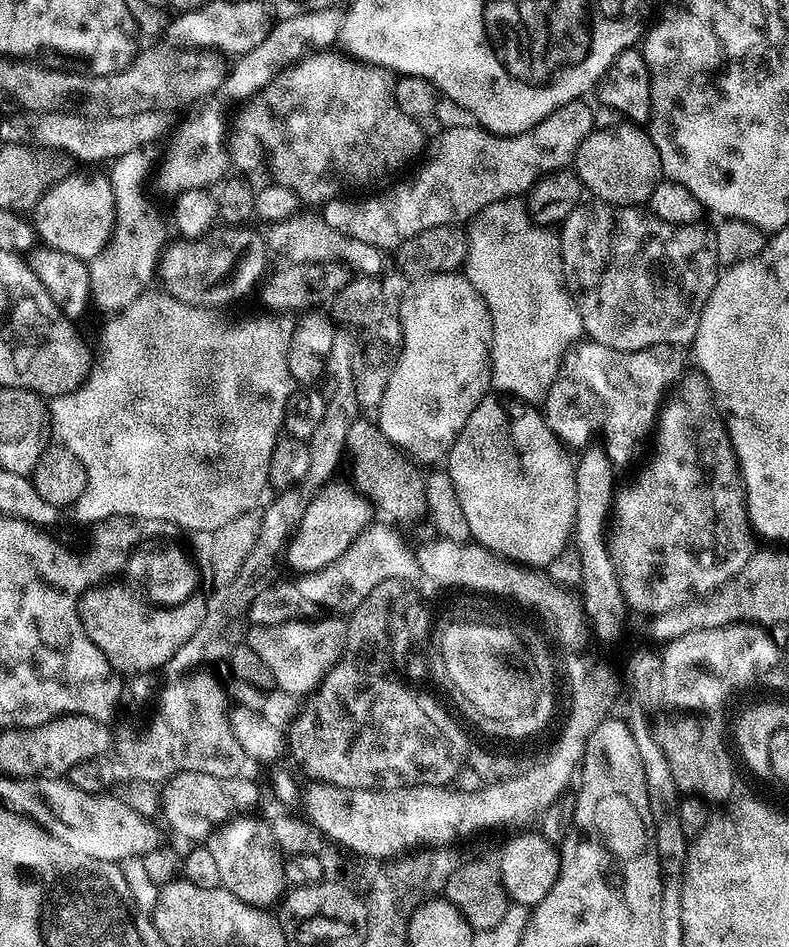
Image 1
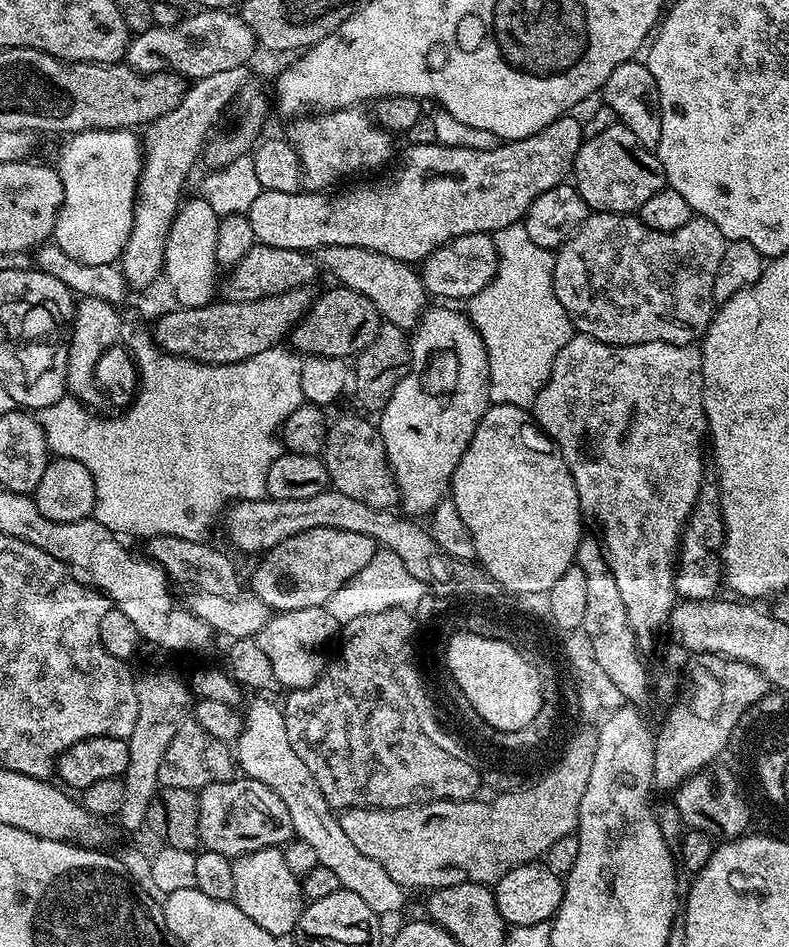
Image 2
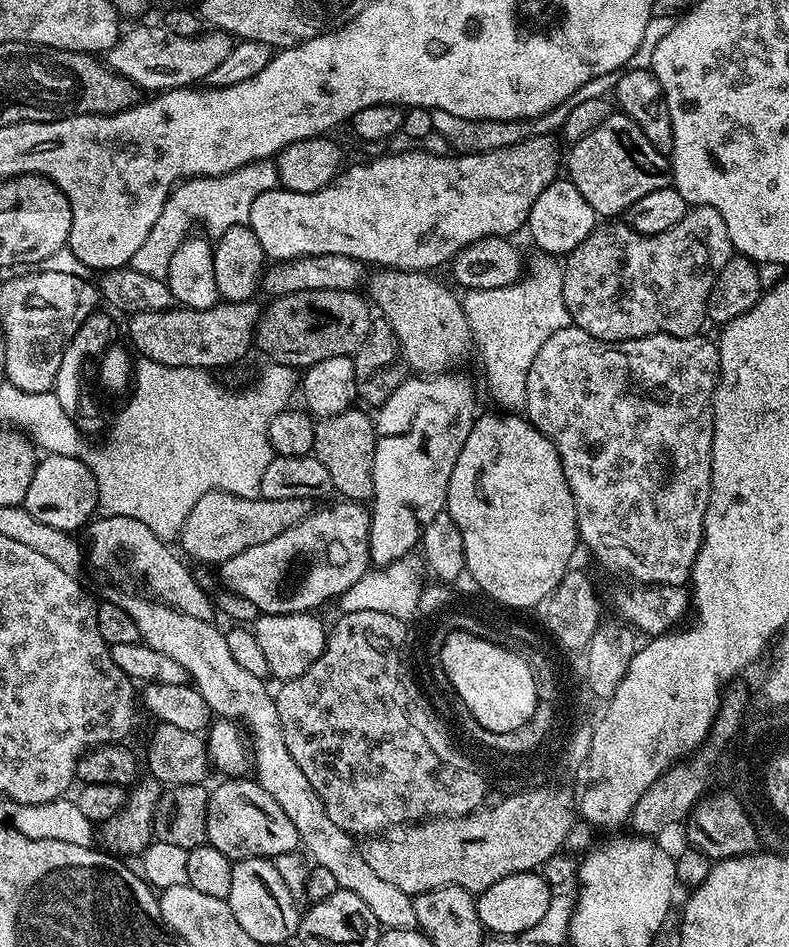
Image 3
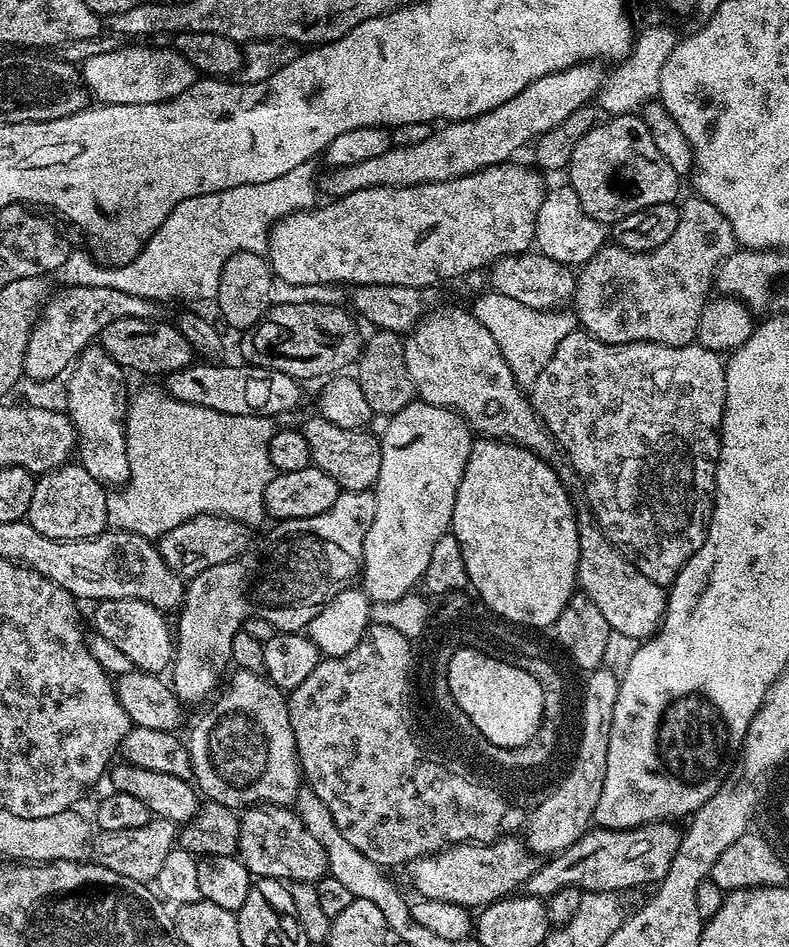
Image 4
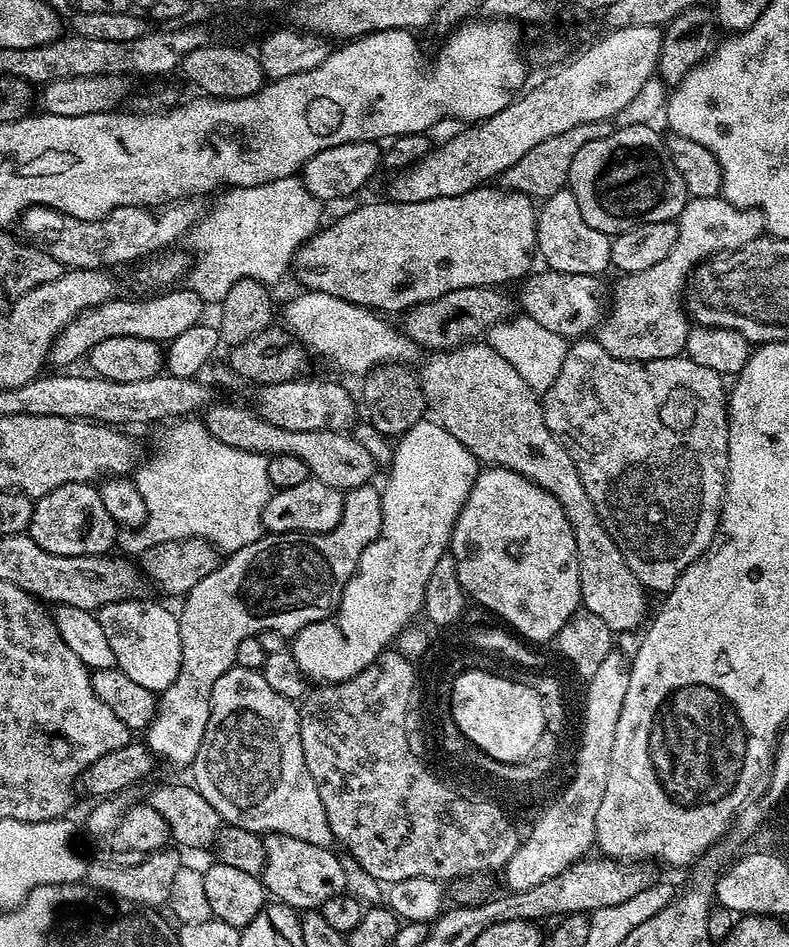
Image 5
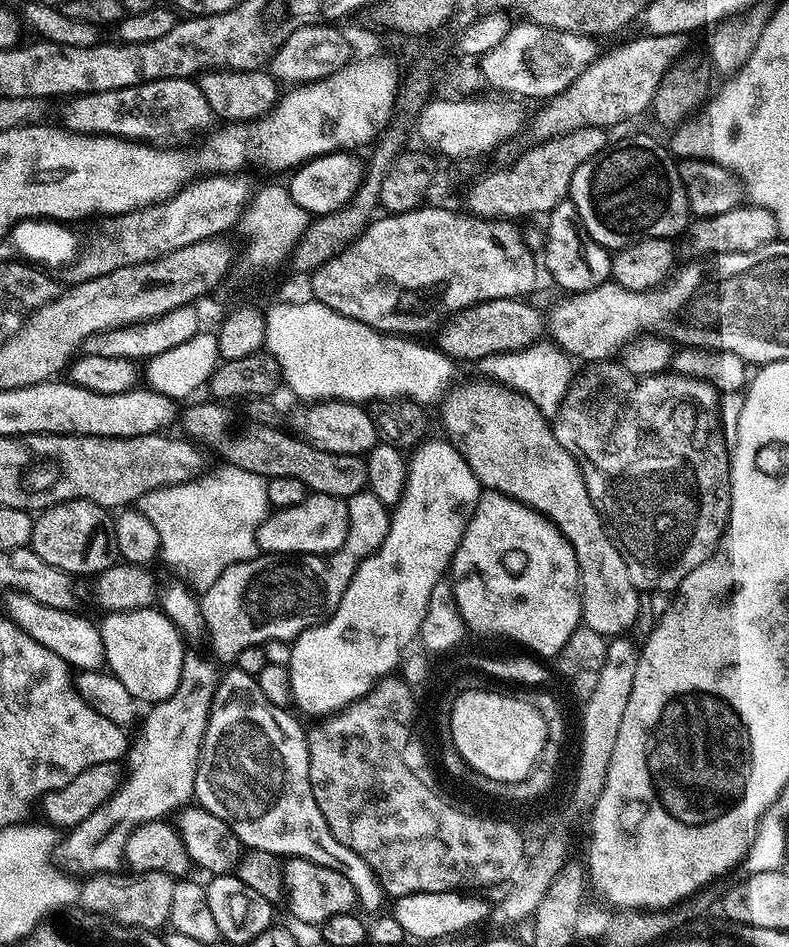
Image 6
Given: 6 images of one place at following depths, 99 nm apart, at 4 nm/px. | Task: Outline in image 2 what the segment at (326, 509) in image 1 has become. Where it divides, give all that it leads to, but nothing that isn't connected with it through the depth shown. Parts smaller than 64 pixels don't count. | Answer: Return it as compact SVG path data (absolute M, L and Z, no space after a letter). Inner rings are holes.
M332 528L307 529L296 536L289 536L263 553L264 561L252 572L251 595L266 602L268 608L276 612L319 608L325 605L351 576L358 574L358 570L362 570L362 566L366 566L366 562L370 562L370 558L375 556L377 551L378 544L365 533L350 533Z

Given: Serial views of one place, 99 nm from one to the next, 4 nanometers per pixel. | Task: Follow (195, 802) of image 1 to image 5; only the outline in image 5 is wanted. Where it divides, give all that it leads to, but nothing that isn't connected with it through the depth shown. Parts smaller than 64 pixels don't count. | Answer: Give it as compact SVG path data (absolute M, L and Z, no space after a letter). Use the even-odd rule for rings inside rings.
M273 832L263 837L264 871L262 881L265 889L272 892L277 901L293 910L319 910L330 898L345 895L348 873L345 861L335 856L332 848L314 846L302 842L302 838L290 838Z

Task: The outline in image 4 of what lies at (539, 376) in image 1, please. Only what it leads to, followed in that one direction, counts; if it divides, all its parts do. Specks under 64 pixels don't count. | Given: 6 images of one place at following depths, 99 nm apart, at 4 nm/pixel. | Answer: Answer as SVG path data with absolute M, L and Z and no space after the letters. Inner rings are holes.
M494 291L487 295L478 297L470 311L482 326L486 326L486 330L490 330L494 342L498 342L498 350L502 350L502 358L506 358L517 382L531 386L550 362L562 338L577 331L578 321L568 310L536 310L534 306L522 306L522 302L514 302L514 298L500 296Z

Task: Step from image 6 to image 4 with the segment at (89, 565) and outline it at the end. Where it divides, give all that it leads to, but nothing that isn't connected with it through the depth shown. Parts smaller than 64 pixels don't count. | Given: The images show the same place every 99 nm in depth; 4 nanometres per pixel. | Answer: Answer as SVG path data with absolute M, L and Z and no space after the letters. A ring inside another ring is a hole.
M69 462L52 472L43 473L30 497L30 510L26 517L38 534L46 534L51 540L85 540L100 536L109 527L108 502L105 485L100 484L79 462Z

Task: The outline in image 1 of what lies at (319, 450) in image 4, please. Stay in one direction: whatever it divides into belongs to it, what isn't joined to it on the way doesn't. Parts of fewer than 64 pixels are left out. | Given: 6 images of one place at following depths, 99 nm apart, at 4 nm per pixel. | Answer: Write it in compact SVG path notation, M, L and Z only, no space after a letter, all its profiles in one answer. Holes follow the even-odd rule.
M357 418L349 427L347 451L352 452L351 483L375 511L377 508L404 524L427 517L425 473L388 441L379 423Z

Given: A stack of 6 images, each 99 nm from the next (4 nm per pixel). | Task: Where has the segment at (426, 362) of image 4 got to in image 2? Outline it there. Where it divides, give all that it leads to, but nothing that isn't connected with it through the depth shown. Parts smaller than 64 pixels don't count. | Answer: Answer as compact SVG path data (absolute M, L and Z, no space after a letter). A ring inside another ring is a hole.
M326 246L315 253L314 259L323 271L325 268L336 279L333 281L337 285L373 300L387 323L405 330L415 329L419 324L426 311L426 293L420 273L411 263L358 246Z

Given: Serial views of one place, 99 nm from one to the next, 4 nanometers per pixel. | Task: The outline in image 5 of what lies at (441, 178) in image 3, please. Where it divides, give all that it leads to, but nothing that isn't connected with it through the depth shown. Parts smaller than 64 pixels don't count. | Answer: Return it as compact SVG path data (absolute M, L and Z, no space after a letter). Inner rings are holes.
M481 186L470 190L466 194L458 194L450 198L430 198L426 202L406 202L397 204L395 202L383 202L384 204L364 204L361 208L356 208L353 212L345 214L341 220L336 220L332 225L321 227L316 235L309 237L307 241L296 251L294 257L294 276L304 283L303 287L309 292L325 292L334 294L351 304L361 304L364 308L370 308L380 314L397 312L403 314L409 308L425 304L431 300L437 300L440 296L445 296L447 292L462 290L463 288L486 288L489 286L505 286L511 280L520 282L533 271L532 256L537 255L536 246L536 217L537 209L534 207L534 200L521 192L505 190L503 187Z

